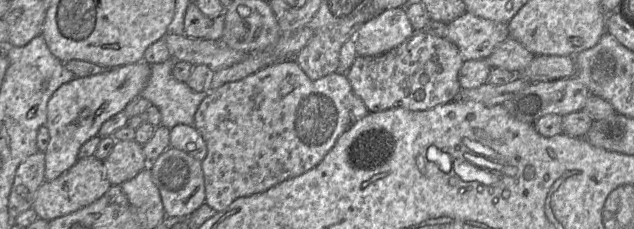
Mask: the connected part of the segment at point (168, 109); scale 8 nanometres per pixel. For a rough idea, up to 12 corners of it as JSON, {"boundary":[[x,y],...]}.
{"boundary":[[173,58],[151,65],[140,97],[161,126],[194,125],[206,92],[172,75]]}

